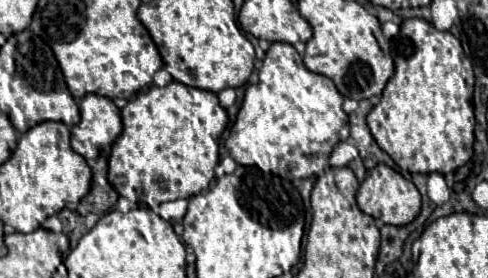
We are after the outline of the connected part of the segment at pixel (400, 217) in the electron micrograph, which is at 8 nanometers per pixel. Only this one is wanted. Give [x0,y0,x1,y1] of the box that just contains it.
[357,164,421,226]

